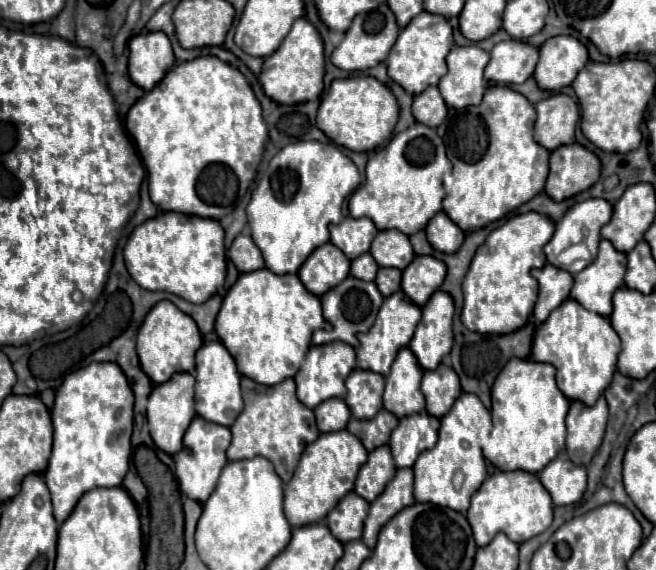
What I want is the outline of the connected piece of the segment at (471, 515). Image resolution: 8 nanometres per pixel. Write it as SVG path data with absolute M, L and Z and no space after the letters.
M525 470L496 471L487 476L481 488L471 496L467 520L473 528L477 546L489 544L497 532L505 532L513 542L521 544L551 526L553 502L549 492L545 492L545 486L539 482L537 474Z

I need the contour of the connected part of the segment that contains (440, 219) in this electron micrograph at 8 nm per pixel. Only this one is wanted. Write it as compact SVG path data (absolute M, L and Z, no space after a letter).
M437 212L429 220L425 232L431 246L439 252L457 252L465 240L465 232L445 212Z

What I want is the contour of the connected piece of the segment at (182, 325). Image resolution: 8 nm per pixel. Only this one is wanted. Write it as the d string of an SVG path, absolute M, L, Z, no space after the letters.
M161 300L157 302L145 316L139 334L137 334L137 354L143 372L155 382L161 384L165 380L171 380L177 372L195 372L195 352L203 344L201 332L195 324L195 320L181 312L173 302Z

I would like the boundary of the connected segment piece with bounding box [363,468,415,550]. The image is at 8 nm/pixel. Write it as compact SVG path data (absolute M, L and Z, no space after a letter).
M399 468L395 478L381 492L381 496L377 496L377 500L371 502L371 510L365 520L365 528L363 528L363 542L373 550L381 526L389 518L393 518L401 508L405 508L413 502L415 502L415 498L413 498L413 470Z

